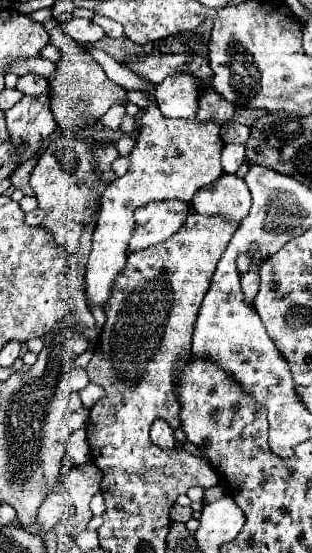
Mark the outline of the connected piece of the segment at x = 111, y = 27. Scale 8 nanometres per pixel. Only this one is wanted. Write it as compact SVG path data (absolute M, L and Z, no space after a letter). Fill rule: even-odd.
M94 16L92 20L102 26L102 30L106 32L106 36L110 36L110 38L120 38L120 36L124 36L124 30L122 30L122 24L120 24L120 22L110 20L110 18L104 18L104 16Z

